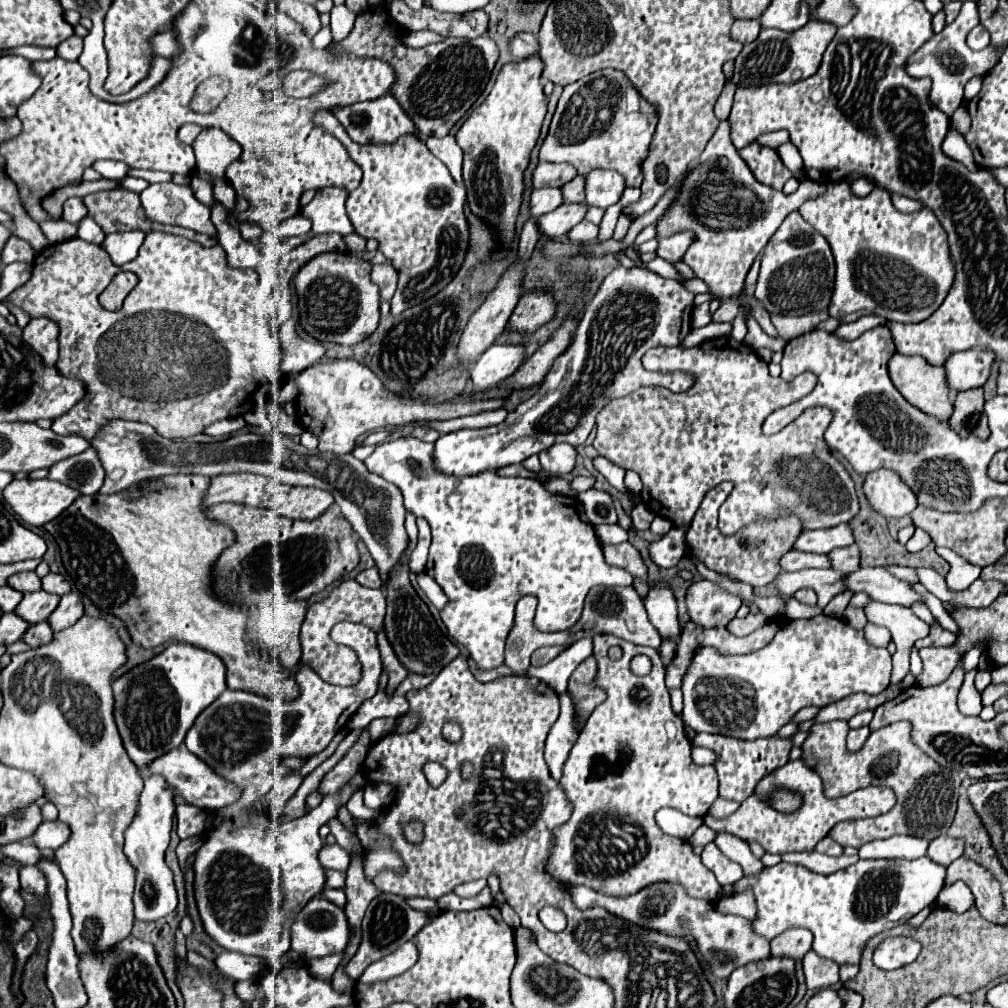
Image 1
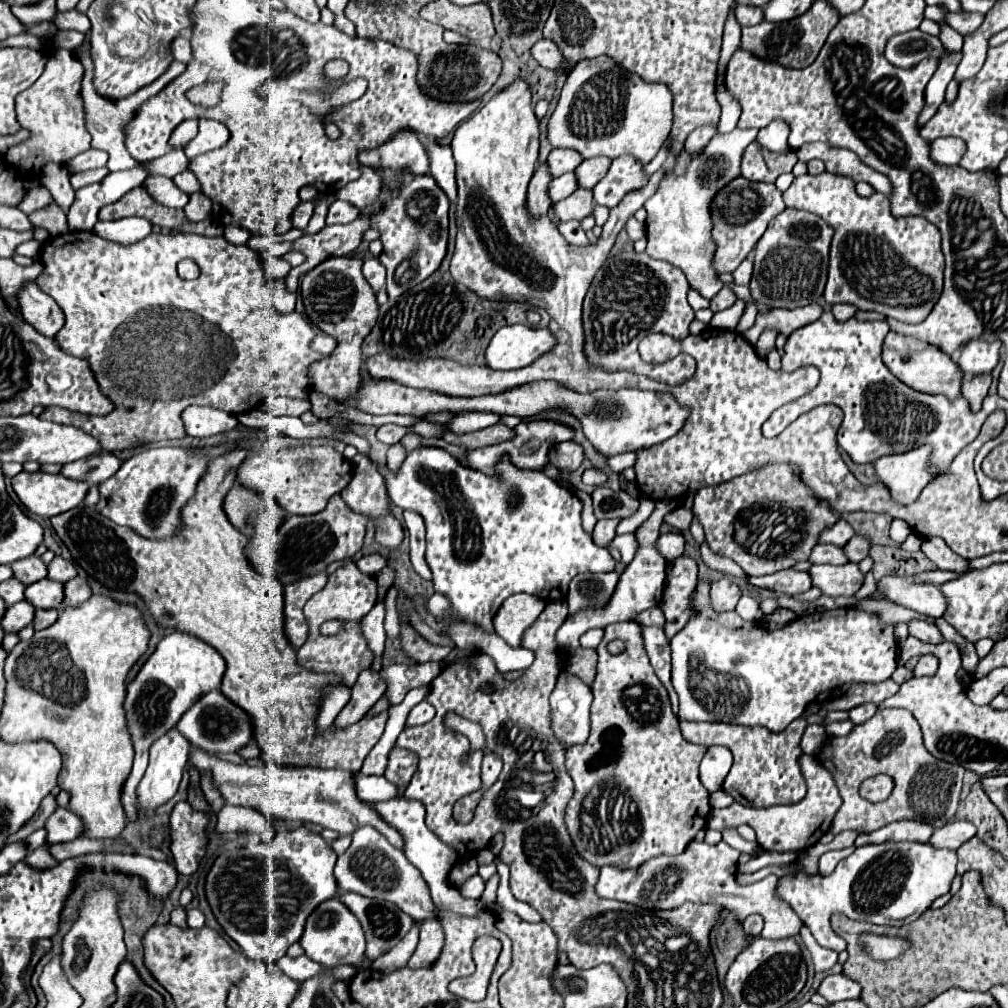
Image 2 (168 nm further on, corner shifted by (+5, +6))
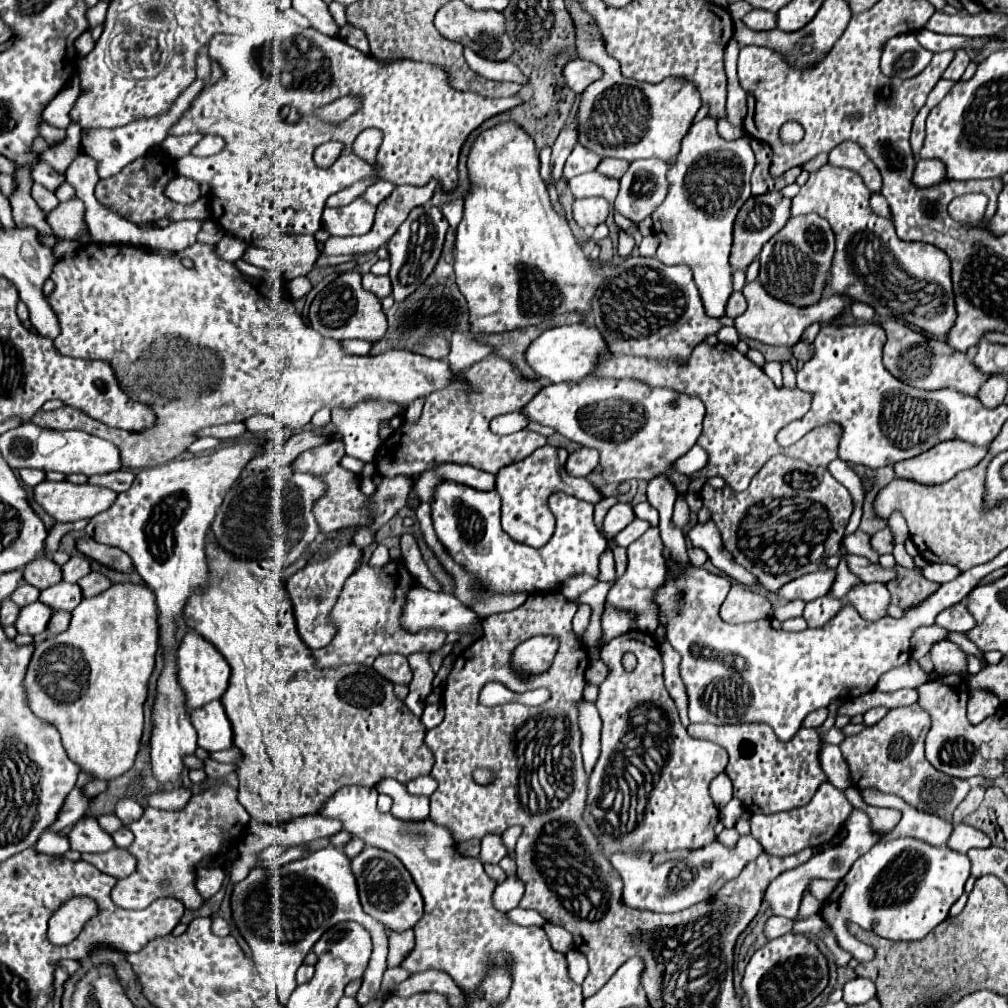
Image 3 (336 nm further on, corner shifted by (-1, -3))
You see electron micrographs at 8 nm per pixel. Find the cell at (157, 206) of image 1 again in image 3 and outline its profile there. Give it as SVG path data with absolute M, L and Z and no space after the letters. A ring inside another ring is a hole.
M173 177L167 187L165 187L165 195L169 199L173 199L175 203L181 203L181 205L191 205L195 203L199 197L201 197L201 189L195 181L187 179L187 177Z

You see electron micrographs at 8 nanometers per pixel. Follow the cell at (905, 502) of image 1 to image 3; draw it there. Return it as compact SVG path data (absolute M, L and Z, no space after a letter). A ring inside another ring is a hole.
M943 441L913 459L895 463L895 475L923 485L941 485L959 471L973 467L985 453L987 447L975 447L963 441Z

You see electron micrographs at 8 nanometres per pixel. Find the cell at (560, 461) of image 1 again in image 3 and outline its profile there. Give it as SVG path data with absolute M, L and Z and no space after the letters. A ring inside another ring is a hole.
M583 447L583 449L569 455L569 459L565 463L565 469L573 477L585 477L597 467L597 463L599 463L599 453L595 449L585 449Z

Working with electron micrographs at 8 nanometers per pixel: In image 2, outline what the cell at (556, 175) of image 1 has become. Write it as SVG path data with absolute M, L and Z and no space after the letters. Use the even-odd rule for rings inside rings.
M553 148L547 162L551 166L551 176L561 176L575 170L583 162L583 156L571 148Z

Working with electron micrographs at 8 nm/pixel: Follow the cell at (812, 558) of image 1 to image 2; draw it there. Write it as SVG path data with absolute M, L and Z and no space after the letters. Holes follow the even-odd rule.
M817 544L809 560L813 564L847 564L849 562L843 548L833 546L833 544Z

